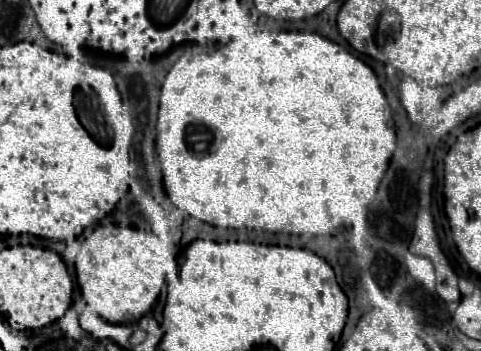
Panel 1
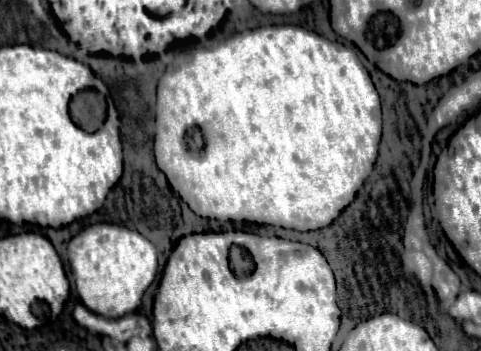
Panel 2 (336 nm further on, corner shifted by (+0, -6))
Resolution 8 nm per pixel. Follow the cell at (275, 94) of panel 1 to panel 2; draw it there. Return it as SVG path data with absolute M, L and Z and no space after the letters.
M266 25L266 27L236 33L212 49L194 49L190 53L182 53L180 57L176 57L174 63L166 67L164 75L158 81L156 135L154 135L156 165L160 171L164 171L168 183L172 185L174 191L178 191L184 203L196 215L208 219L250 221L250 223L288 227L298 231L322 229L340 215L340 211L354 199L356 191L370 175L378 155L380 135L382 135L380 97L370 81L368 71L360 63L358 55L352 49L340 43L332 43L326 37L320 37L318 33L298 25Z

